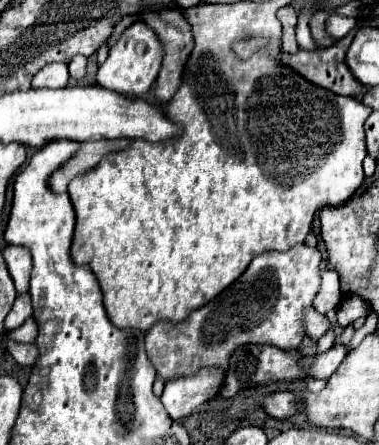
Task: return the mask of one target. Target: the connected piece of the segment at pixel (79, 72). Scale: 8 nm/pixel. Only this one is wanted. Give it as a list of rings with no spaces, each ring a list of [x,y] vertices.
[[[75,55],[75,57],[69,61],[69,73],[71,73],[75,79],[83,79],[83,77],[85,77],[85,65],[87,65],[87,57]]]

